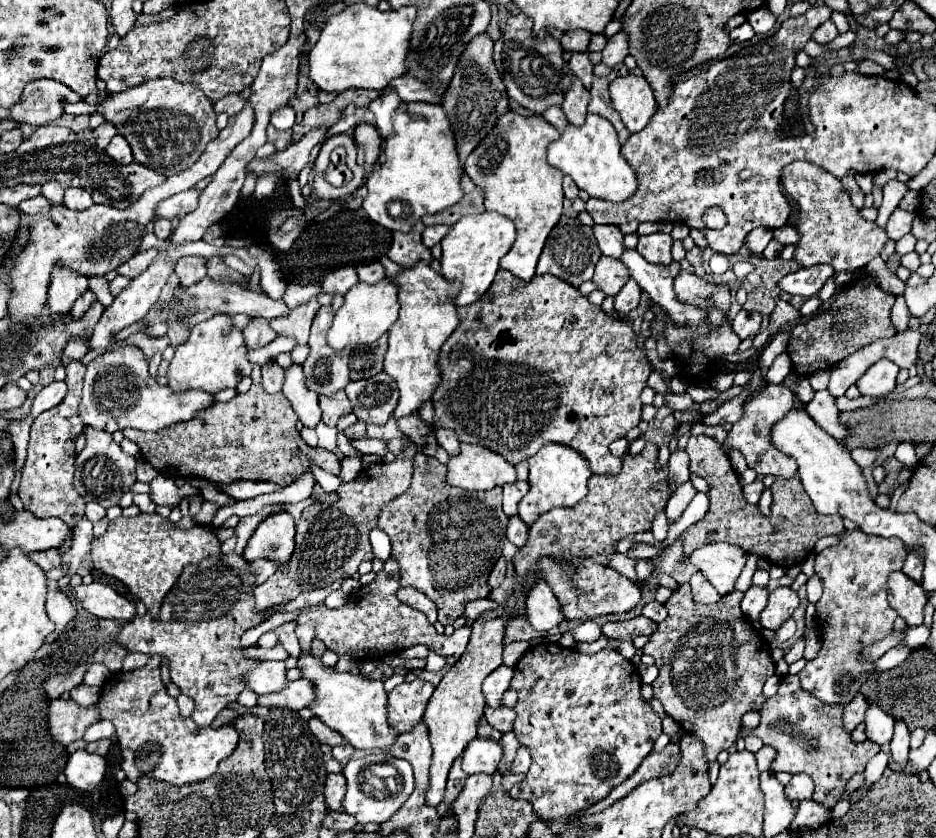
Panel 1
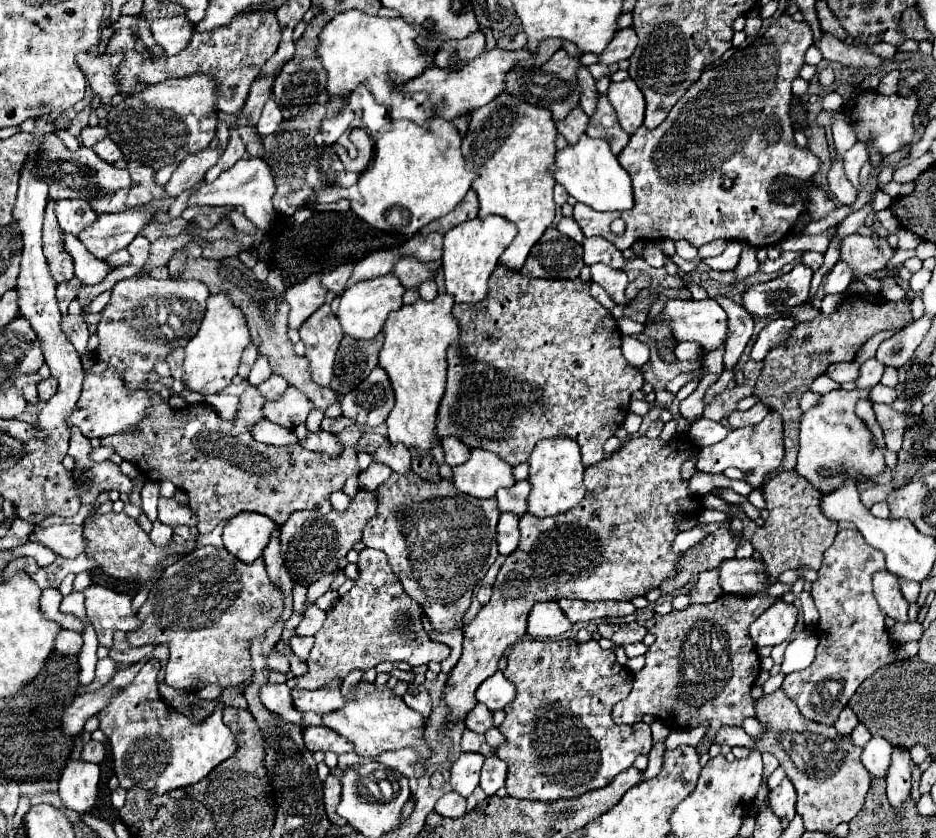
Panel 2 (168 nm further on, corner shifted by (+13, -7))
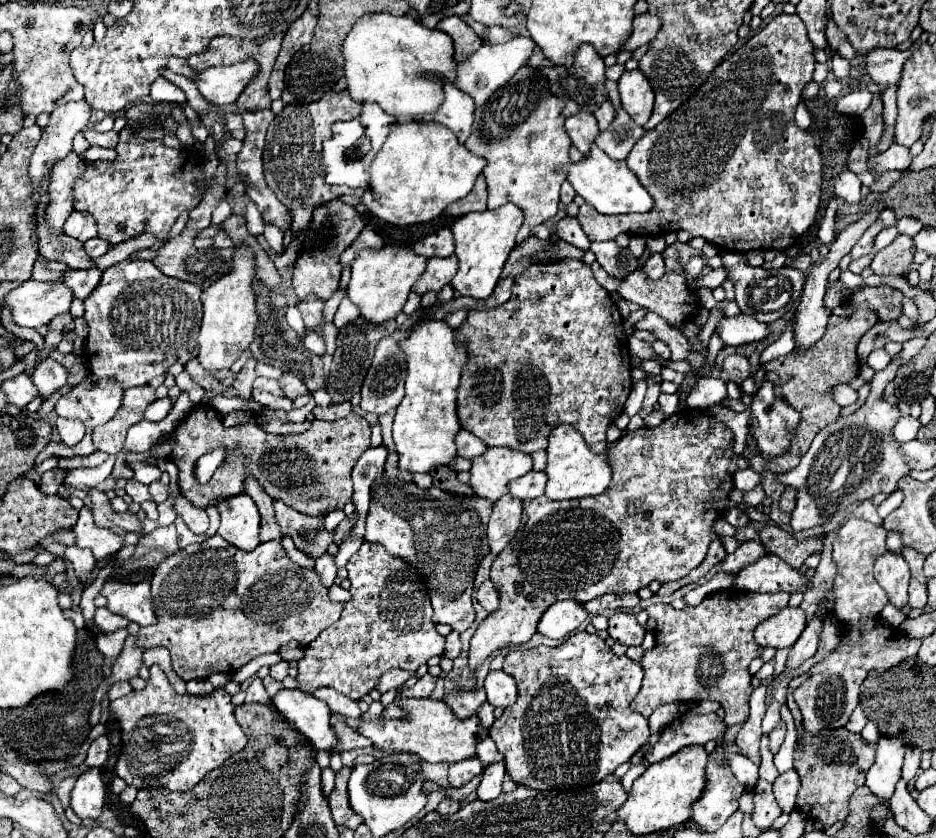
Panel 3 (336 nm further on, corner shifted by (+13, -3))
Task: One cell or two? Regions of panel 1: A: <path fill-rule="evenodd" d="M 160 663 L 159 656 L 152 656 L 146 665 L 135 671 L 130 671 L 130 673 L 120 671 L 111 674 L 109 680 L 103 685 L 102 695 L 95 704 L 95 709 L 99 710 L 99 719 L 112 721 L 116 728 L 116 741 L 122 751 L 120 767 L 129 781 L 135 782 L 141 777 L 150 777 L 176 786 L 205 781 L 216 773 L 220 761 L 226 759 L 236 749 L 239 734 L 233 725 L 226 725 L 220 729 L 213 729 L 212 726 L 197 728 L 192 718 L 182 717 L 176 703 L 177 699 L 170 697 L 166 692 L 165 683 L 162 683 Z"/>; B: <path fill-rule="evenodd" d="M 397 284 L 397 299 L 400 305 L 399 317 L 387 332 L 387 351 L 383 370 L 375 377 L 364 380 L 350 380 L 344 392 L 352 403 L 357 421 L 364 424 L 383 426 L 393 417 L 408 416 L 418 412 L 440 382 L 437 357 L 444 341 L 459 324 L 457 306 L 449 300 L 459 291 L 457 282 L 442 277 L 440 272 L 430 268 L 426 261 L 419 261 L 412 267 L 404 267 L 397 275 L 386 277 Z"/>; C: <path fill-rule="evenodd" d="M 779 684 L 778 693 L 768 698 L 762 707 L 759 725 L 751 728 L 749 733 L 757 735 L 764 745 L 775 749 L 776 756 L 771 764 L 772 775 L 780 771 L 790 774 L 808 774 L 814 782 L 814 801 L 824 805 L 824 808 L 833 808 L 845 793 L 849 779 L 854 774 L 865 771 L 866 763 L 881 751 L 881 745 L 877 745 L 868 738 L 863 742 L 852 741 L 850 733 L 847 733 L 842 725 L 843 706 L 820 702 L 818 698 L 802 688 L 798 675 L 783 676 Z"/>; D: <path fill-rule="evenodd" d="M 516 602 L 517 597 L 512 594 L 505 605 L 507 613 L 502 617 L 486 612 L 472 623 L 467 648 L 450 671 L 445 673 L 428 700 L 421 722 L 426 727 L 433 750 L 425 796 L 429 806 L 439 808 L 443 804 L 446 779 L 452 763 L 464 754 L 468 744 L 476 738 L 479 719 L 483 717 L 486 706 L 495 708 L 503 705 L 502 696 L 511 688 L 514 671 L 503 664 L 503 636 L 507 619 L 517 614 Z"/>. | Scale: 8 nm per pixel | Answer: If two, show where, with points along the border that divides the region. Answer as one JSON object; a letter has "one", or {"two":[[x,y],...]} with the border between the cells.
{"A":"one","B":{"two":[[382,370],[395,382],[398,389],[398,399],[393,409],[393,415]]},"C":"one","D":{"two":[[502,664],[480,685],[487,705]]}}

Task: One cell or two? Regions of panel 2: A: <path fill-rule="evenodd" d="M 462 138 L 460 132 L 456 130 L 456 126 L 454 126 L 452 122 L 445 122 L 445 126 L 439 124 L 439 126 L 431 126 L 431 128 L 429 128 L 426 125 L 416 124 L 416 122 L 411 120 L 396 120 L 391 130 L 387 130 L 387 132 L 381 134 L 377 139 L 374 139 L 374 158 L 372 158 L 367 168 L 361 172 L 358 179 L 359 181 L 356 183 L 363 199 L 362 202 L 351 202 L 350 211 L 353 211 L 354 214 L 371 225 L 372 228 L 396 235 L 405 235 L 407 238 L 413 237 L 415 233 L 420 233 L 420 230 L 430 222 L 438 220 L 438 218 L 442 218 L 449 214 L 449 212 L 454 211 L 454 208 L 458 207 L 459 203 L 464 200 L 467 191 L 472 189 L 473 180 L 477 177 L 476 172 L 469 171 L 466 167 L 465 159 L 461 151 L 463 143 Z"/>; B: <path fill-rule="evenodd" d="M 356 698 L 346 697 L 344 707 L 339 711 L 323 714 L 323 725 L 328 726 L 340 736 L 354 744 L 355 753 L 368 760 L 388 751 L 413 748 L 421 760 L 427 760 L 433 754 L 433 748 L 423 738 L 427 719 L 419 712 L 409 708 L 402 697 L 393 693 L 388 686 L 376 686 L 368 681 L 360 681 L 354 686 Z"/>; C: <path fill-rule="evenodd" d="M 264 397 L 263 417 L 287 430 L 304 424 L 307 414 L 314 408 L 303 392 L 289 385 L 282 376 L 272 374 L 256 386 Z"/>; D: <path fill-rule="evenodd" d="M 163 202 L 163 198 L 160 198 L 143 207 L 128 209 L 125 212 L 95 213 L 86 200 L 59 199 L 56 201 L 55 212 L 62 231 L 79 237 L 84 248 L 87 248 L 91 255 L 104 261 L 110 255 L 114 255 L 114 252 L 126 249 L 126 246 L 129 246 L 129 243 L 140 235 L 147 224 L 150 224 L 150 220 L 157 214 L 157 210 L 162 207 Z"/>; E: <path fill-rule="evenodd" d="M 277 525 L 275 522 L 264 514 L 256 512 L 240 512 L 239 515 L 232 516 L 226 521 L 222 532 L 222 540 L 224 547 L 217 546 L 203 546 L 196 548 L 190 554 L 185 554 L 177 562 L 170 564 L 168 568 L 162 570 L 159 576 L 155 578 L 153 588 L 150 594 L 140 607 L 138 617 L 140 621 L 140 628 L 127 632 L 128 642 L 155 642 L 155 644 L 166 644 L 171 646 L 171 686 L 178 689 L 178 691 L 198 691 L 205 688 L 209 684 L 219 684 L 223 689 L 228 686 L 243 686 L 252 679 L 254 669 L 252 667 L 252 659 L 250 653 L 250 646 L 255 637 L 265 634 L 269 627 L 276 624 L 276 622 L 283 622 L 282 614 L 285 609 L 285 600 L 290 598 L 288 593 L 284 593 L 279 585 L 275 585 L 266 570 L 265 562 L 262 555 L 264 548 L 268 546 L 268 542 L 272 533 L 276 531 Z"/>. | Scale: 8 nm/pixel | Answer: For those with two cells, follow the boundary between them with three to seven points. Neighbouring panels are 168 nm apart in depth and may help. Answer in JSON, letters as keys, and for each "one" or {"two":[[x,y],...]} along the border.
{"A":"one","B":"one","C":{"two":[[289,385],[279,397],[266,401]]},"D":{"two":[[98,213],[94,221],[78,236]]},"E":{"two":[[224,546],[232,555],[246,563],[261,557]]}}

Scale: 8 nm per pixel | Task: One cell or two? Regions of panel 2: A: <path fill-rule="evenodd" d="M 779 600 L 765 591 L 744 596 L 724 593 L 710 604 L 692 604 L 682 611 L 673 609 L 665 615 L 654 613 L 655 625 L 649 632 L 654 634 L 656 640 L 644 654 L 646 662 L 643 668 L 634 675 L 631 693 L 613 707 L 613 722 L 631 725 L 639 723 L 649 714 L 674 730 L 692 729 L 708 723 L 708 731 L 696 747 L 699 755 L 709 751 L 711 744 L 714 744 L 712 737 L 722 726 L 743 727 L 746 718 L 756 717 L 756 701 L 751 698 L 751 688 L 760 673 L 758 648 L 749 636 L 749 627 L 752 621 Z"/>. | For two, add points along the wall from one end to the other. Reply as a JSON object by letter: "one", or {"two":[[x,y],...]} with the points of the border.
{"A":"one"}

